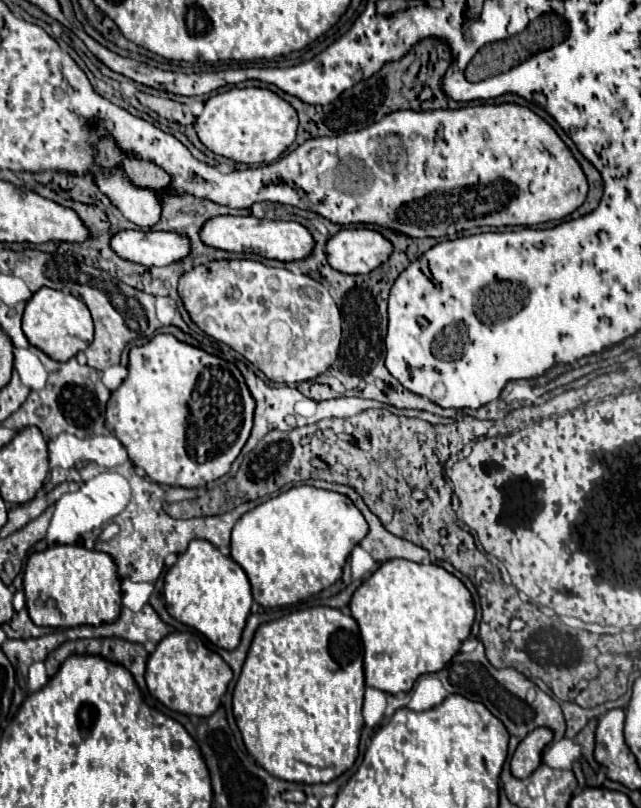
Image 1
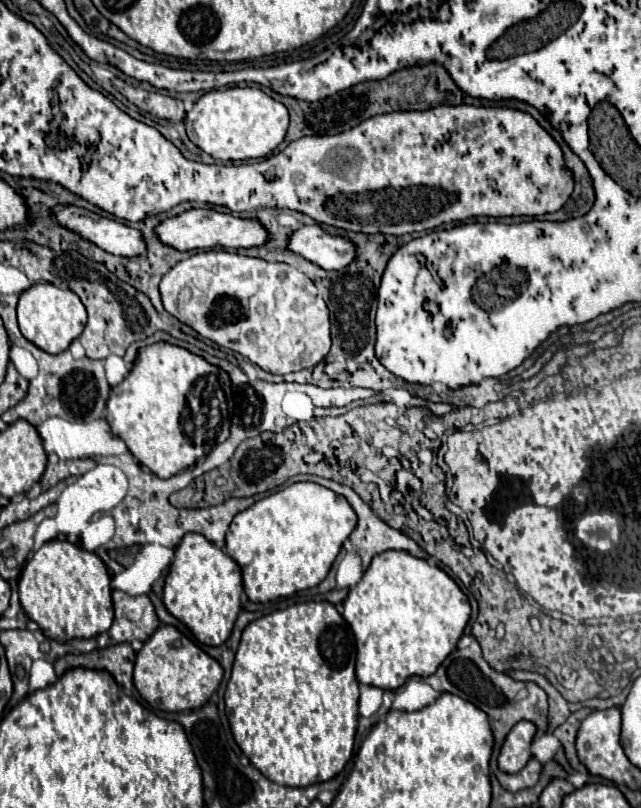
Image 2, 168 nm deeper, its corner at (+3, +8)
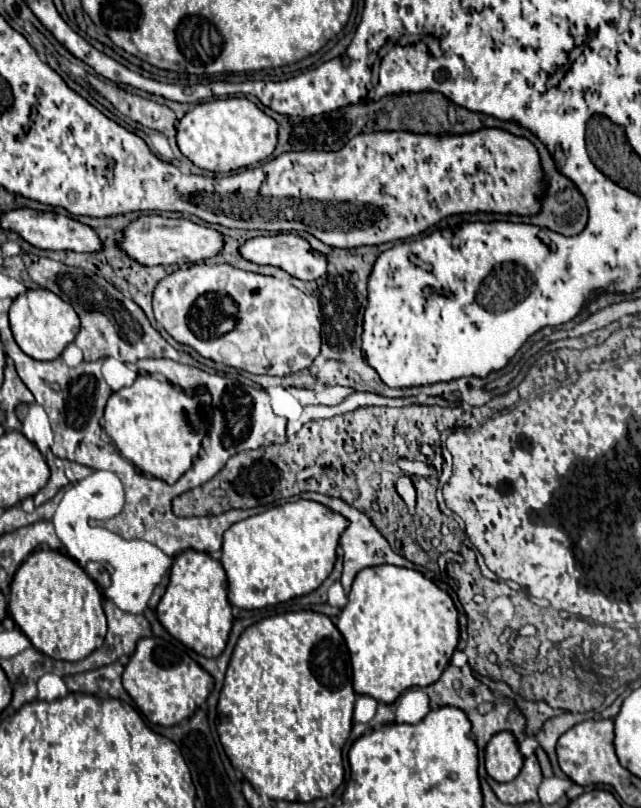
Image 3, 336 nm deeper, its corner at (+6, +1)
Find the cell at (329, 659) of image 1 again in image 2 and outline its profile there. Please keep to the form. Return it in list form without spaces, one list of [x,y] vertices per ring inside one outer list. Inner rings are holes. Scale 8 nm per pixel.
[[[331,602],[293,604],[285,610],[277,610],[259,620],[253,620],[243,630],[239,650],[237,650],[235,662],[233,662],[233,674],[227,684],[227,692],[225,692],[227,716],[229,716],[229,724],[231,724],[235,742],[245,752],[245,756],[249,756],[249,760],[261,770],[261,774],[267,776],[271,782],[277,782],[283,786],[309,786],[309,784],[319,784],[319,782],[331,780],[335,774],[339,774],[345,768],[345,764],[349,762],[349,758],[353,756],[355,730],[357,730],[357,718],[359,718],[357,702],[359,702],[359,682],[355,678],[355,636],[349,630],[349,624],[345,622],[345,618],[337,612],[337,608]]]

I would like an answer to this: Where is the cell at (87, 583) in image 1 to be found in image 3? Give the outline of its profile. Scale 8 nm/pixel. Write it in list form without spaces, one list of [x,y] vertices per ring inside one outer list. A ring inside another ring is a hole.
[[[34,551],[16,569],[8,611],[30,643],[52,659],[80,661],[104,643],[106,615],[102,611],[102,593],[88,573],[60,551]]]

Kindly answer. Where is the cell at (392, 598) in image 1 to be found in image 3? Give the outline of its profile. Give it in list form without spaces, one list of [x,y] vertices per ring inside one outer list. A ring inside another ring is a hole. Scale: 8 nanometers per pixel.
[[[392,565],[368,567],[356,575],[336,627],[350,653],[354,691],[386,705],[410,687],[436,683],[460,639],[458,611],[450,595],[420,571]]]

